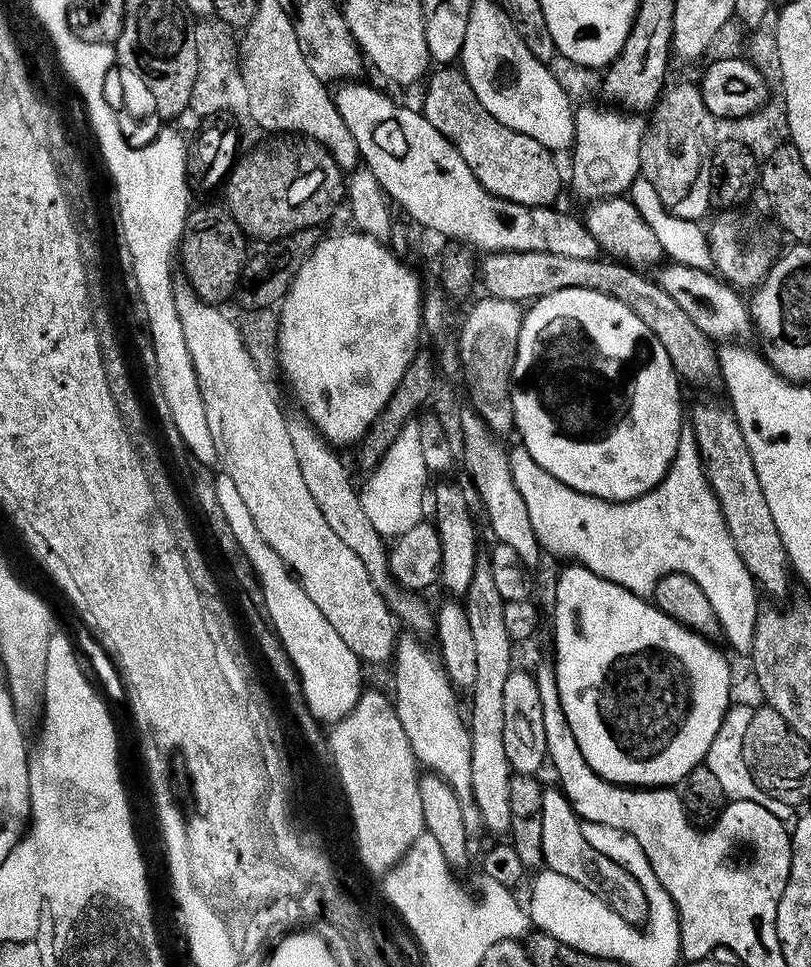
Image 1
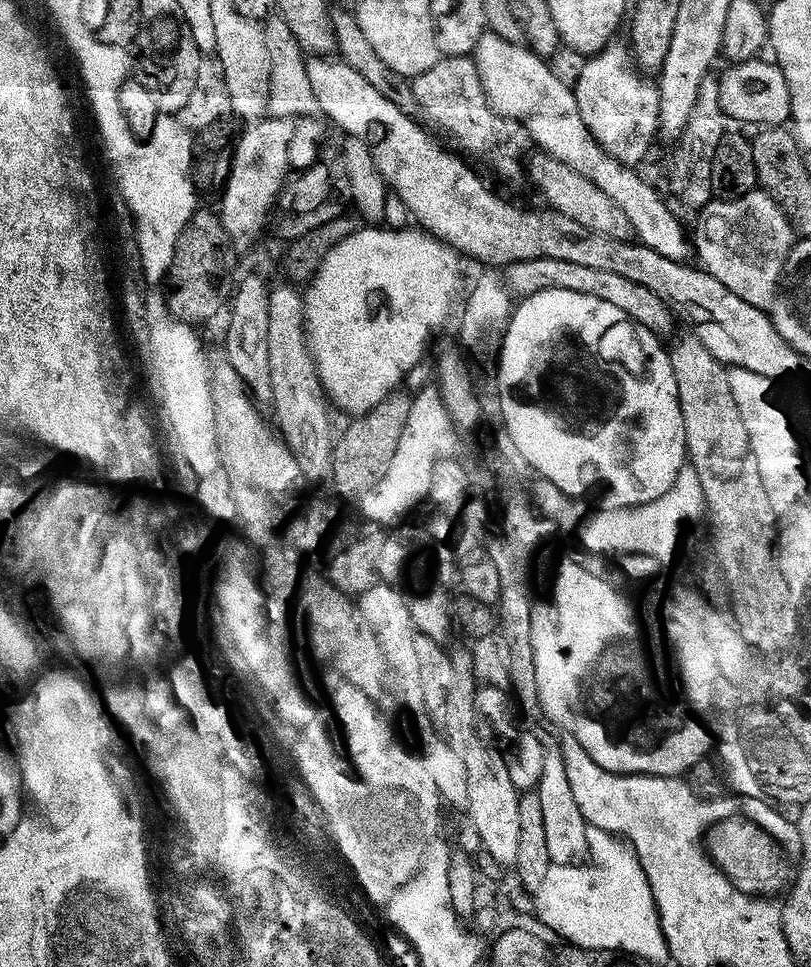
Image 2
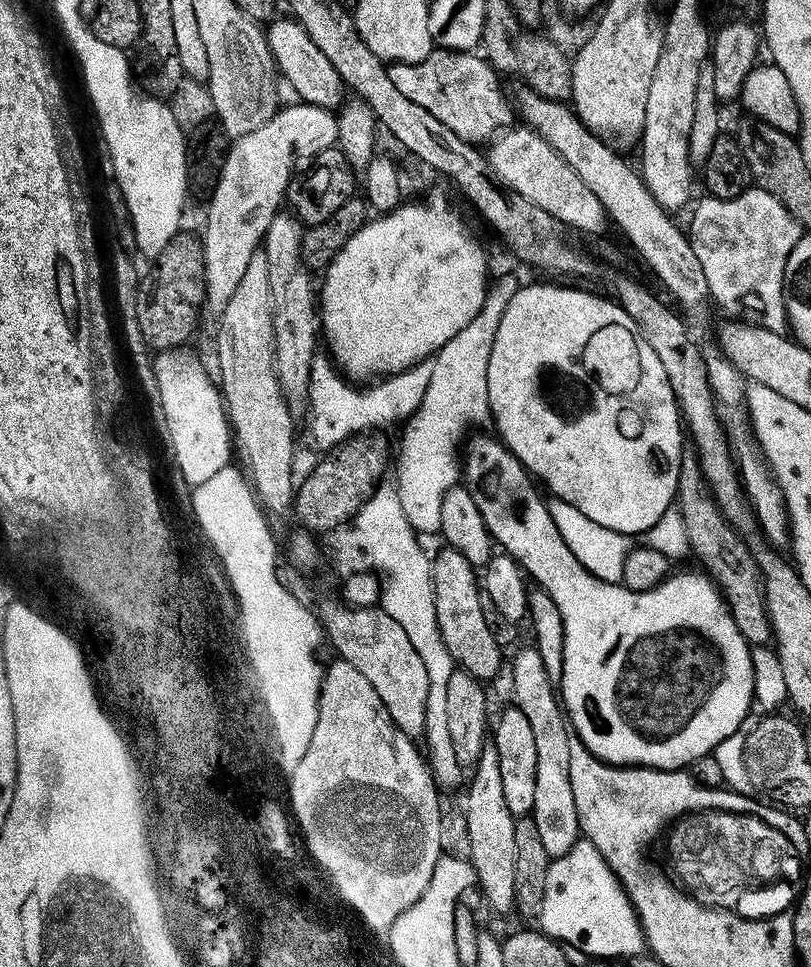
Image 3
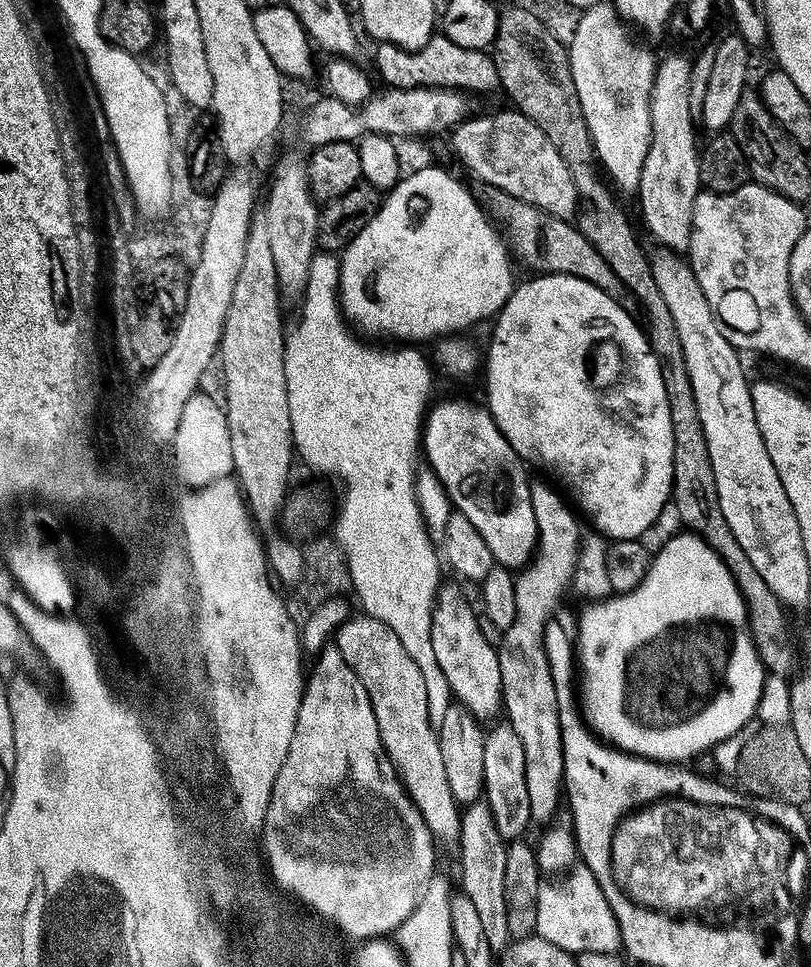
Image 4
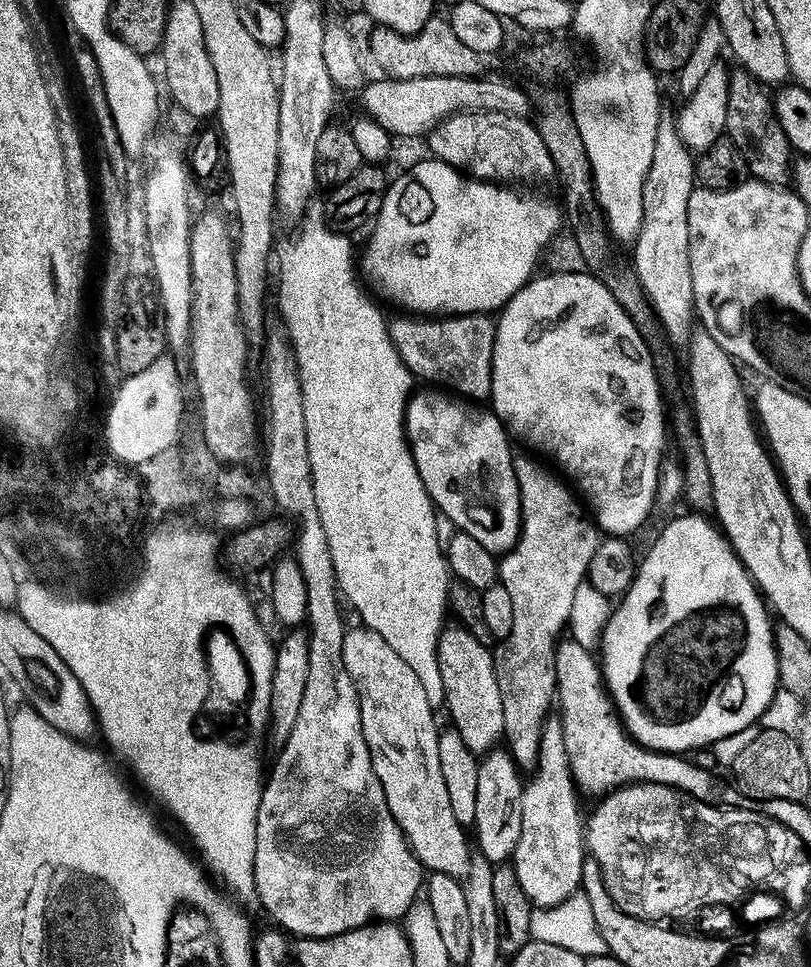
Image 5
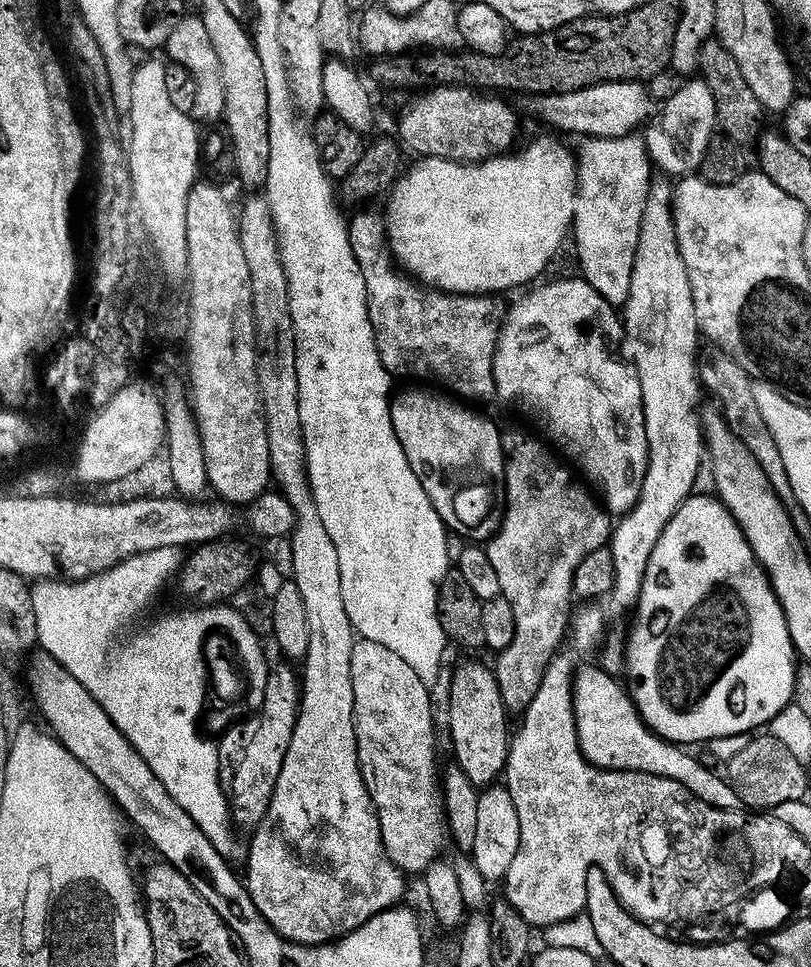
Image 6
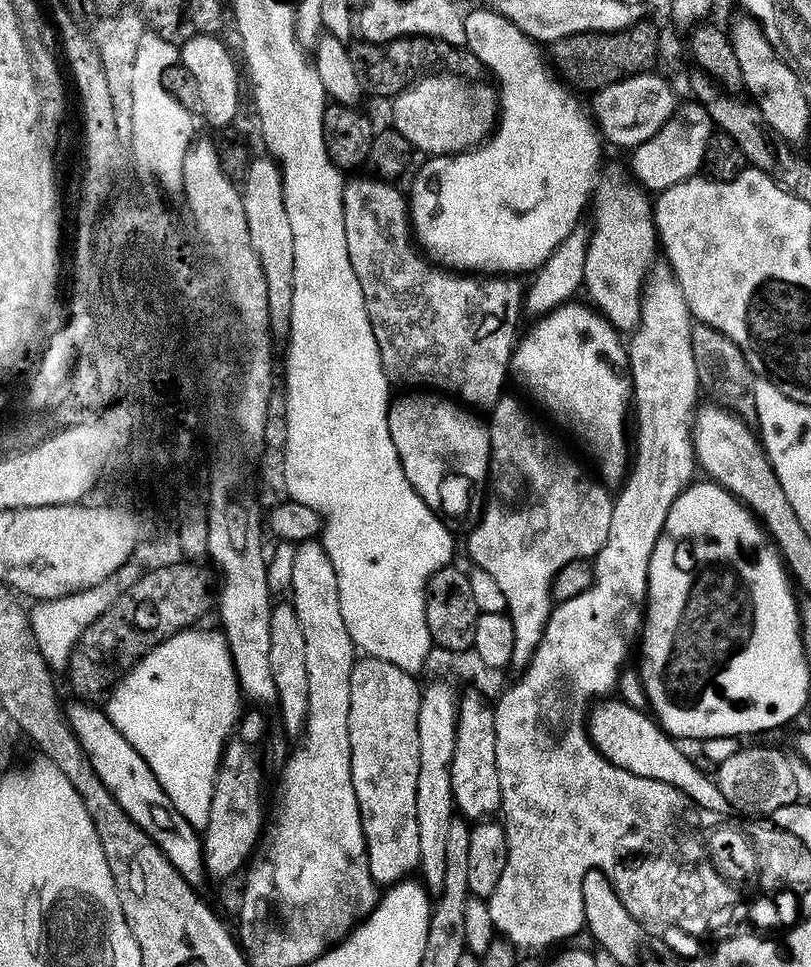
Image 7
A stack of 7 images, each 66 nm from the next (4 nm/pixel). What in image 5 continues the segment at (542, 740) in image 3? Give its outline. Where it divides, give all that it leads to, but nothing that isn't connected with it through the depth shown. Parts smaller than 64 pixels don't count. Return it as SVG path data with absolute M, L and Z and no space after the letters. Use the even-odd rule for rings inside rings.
M528 456L515 457L514 474L520 491L520 536L514 547L498 560L498 582L510 594L514 626L506 639L495 645L494 674L498 678L498 694L502 694L506 748L524 770L535 769L540 759L544 722L549 719L548 707L551 704L553 707L556 694L556 645L564 623L572 616L576 591L580 583L585 583L590 558L594 558L602 541L599 527L586 515L577 493L548 468Z

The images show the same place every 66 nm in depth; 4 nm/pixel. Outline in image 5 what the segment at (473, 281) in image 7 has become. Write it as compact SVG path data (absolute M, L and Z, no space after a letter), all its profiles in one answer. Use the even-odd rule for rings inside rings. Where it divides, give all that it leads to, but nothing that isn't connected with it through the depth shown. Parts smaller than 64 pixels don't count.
M396 314L393 320L387 321L388 337L392 340L392 345L396 348L400 361L408 367L408 371L412 373L417 381L429 380L429 385L439 386L441 389L447 390L449 393L455 394L460 398L467 398L472 402L484 402L492 395L492 351L494 350L494 338L496 337L496 326L493 317L488 314L473 314L470 316L457 316L455 314L444 314L439 318L425 318L420 314Z

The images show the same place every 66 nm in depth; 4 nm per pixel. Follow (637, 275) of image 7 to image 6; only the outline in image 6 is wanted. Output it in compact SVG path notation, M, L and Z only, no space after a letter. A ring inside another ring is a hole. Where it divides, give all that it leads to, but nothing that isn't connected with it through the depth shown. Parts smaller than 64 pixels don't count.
M630 133L612 138L588 136L579 142L572 239L576 242L580 274L608 304L618 308L629 294L630 274L652 181L647 141L637 133Z

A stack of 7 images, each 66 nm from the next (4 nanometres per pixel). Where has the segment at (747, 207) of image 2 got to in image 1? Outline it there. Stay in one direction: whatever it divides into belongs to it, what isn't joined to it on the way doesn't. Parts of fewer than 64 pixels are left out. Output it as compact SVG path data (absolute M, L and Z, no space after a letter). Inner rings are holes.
M720 210L711 217L712 225L707 225L708 246L712 251L715 271L728 284L737 289L752 290L768 275L778 251L772 245L772 232L764 224L751 220L744 210ZM716 215L716 217L714 217Z

